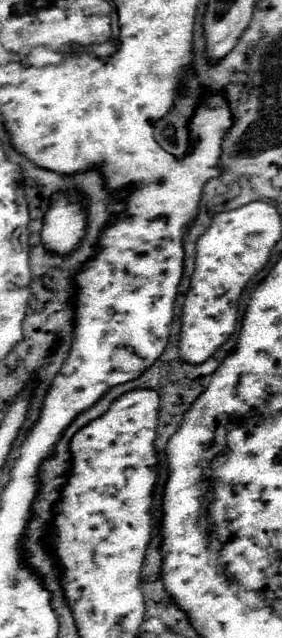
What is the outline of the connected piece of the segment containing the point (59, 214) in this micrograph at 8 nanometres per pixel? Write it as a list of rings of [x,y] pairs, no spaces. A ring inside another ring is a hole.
[[[68,191],[52,197],[52,207],[44,215],[42,243],[48,251],[66,255],[74,251],[86,229],[86,215],[82,209],[82,199]]]

